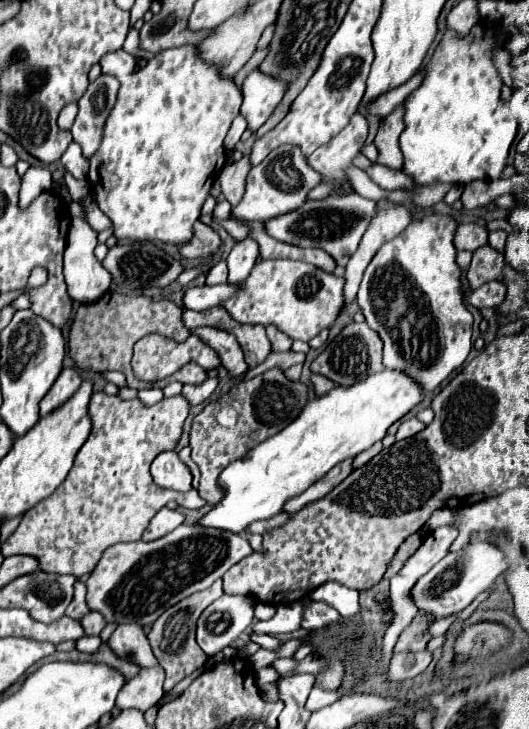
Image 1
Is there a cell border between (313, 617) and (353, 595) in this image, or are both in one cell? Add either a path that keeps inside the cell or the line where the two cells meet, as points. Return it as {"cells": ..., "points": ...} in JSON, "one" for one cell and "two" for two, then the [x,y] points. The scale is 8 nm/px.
{"cells":"two","points":[[309,600],[317,600],[326,603],[327,605],[330,605],[333,609],[336,609],[339,612],[341,618]]}

